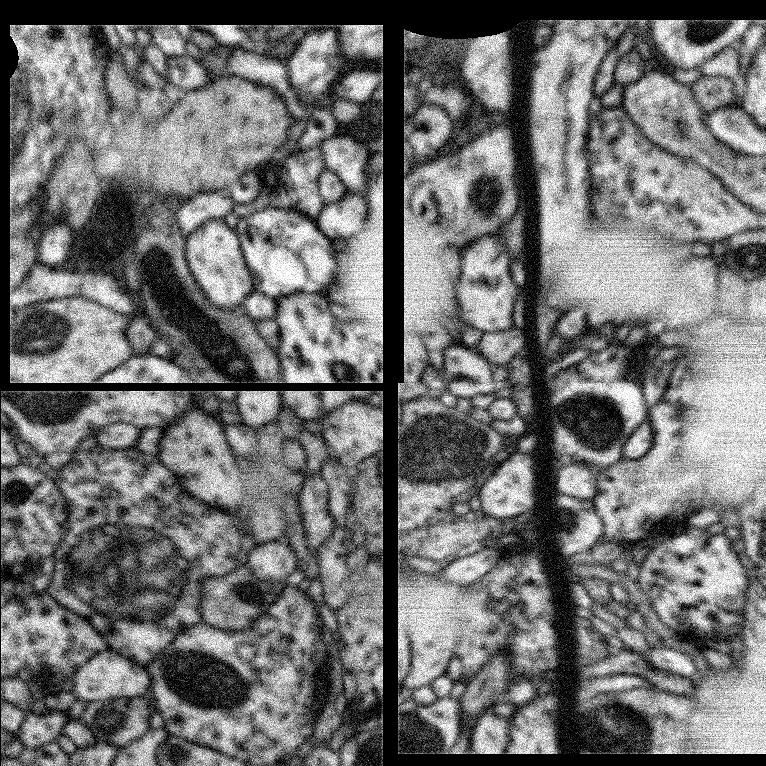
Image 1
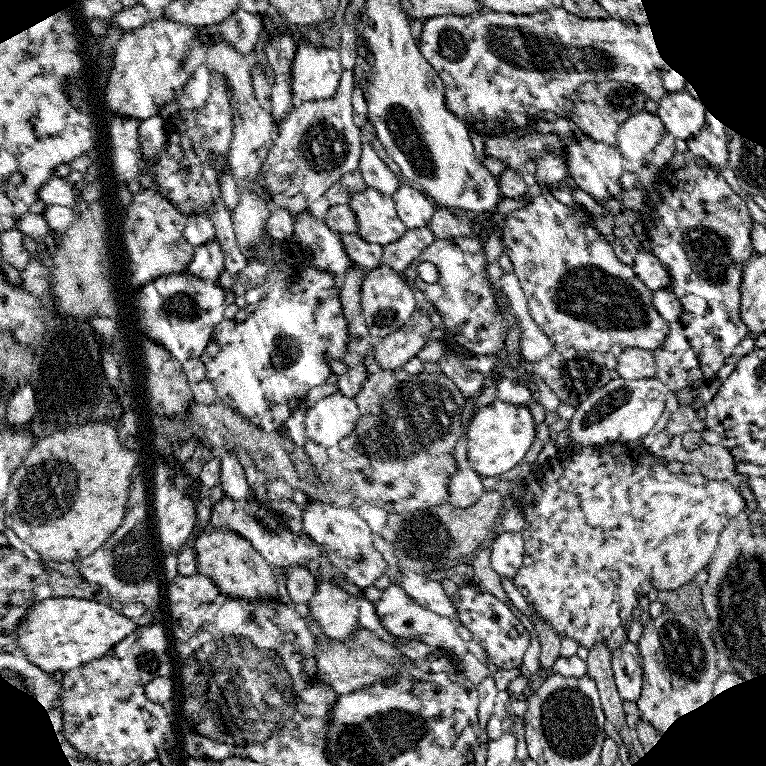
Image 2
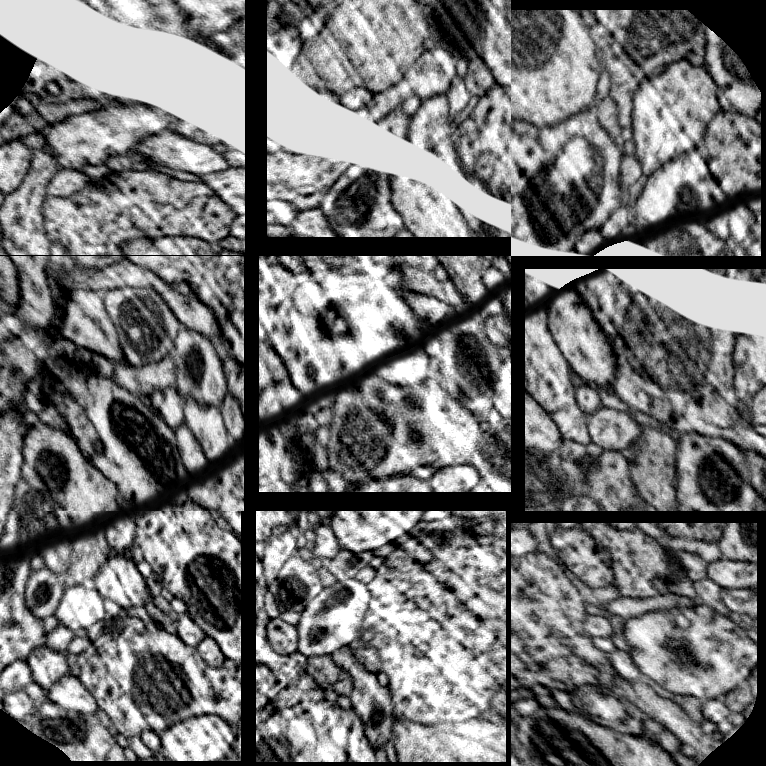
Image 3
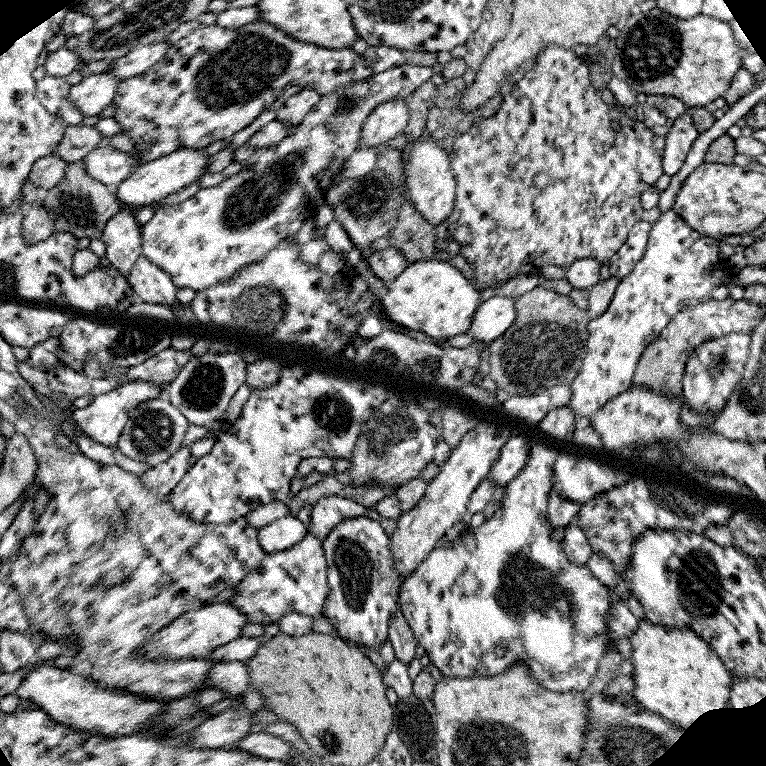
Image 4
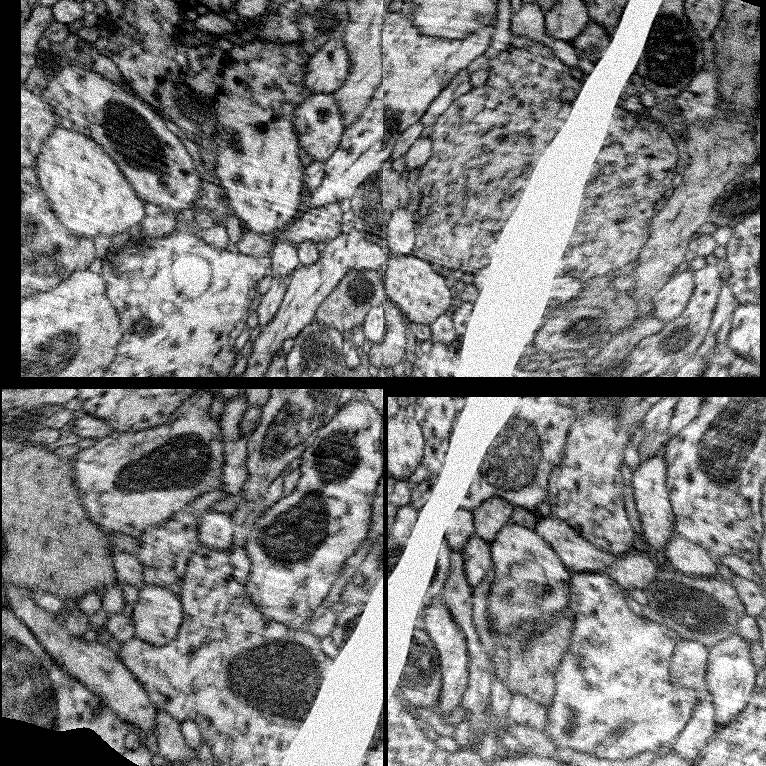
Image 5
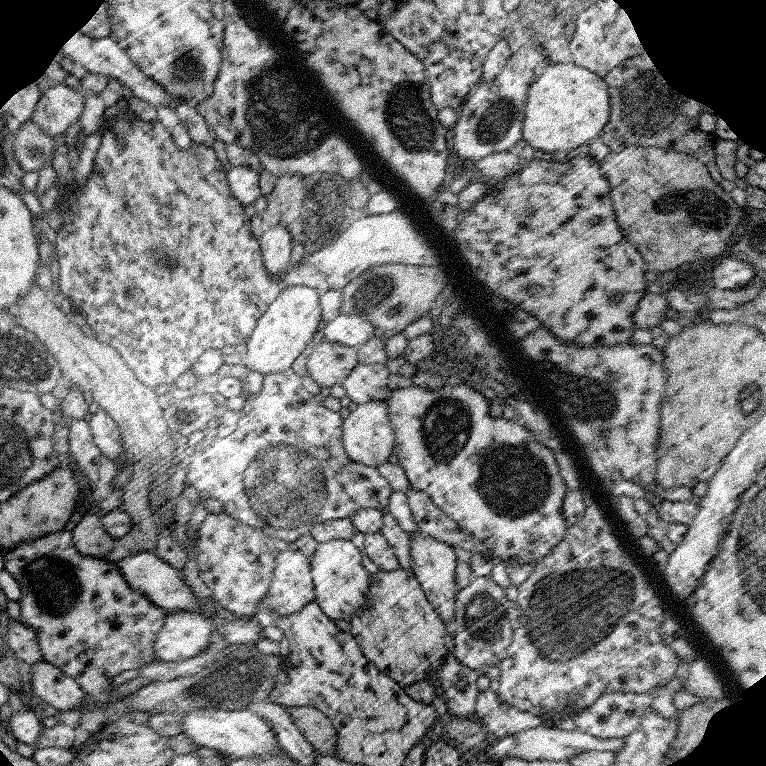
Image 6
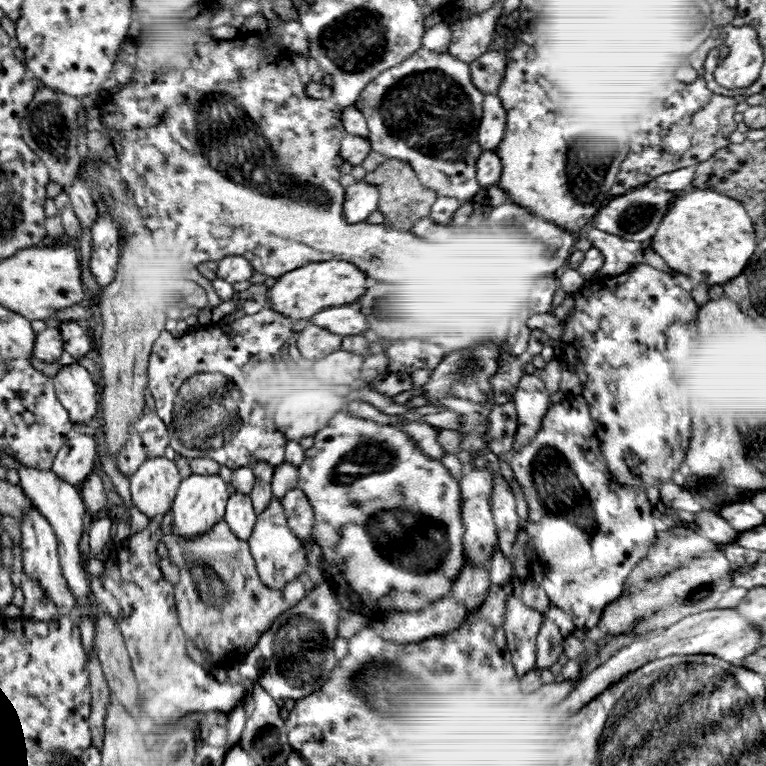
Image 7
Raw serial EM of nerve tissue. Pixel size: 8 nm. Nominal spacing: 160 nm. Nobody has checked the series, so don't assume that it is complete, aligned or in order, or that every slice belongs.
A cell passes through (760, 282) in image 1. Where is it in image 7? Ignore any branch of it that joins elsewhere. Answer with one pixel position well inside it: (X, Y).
(74, 462)

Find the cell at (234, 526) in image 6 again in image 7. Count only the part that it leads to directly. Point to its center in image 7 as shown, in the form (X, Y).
(150, 436)

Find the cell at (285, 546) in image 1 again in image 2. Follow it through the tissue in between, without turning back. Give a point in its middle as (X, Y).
(335, 608)

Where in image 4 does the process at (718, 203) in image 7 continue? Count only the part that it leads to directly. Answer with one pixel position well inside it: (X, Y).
(683, 678)

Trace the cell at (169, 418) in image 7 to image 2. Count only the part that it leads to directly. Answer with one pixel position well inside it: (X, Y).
(475, 326)

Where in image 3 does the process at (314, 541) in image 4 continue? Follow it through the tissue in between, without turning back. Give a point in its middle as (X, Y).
(278, 176)

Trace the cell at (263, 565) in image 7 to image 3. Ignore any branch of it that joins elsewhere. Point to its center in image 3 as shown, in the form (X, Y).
(89, 322)

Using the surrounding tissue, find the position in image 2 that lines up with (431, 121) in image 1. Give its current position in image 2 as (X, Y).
(242, 129)

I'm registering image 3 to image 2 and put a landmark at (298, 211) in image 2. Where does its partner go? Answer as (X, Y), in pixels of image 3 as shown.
(198, 304)

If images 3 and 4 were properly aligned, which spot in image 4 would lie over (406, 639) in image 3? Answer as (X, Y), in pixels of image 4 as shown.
(508, 128)

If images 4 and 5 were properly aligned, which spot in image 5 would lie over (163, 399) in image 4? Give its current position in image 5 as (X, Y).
(433, 631)

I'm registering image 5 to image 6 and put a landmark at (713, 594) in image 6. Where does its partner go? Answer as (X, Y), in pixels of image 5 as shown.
(96, 711)

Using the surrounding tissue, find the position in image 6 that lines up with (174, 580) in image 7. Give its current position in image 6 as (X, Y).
(352, 643)

